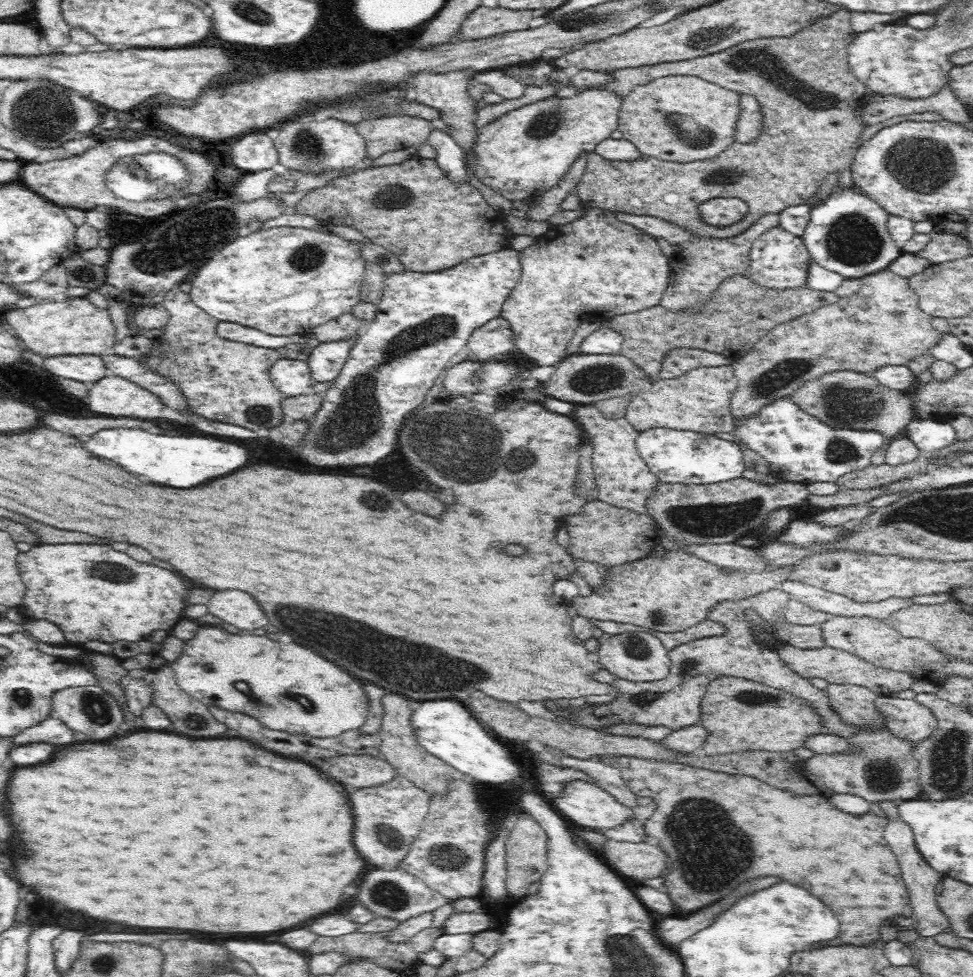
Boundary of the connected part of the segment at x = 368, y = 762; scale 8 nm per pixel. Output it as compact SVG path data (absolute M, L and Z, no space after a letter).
M306 754L304 762L320 766L326 774L330 774L329 780L338 781L346 788L378 786L398 776L388 762L385 762L379 756L374 757L370 754L335 755L324 757L324 760L320 760L320 758L312 760Z

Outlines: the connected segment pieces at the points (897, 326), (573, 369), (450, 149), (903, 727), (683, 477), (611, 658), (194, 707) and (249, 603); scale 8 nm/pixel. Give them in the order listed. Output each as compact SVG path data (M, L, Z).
M887 269L867 275L861 279L859 289L854 294L848 295L847 297L839 297L834 304L822 306L821 309L815 310L810 314L802 315L801 317L786 321L780 326L775 326L774 330L769 330L769 333L765 337L762 337L757 343L753 343L753 346L744 355L737 360L733 360L730 366L738 379L738 388L734 391L734 396L731 400L731 411L734 416L755 414L764 404L770 402L771 399L780 398L780 396L791 396L805 381L814 380L824 373L852 371L869 374L872 370L876 370L878 366L904 366L916 356L927 354L928 349L937 344L941 339L941 334L932 328L930 322L931 316L926 314L919 307L919 296L918 293L910 287L910 280L901 278Z
M574 354L565 356L556 364L556 370L551 374L550 379L544 383L547 393L552 396L552 398L577 406L590 405L594 402L598 402L598 400L623 396L624 394L630 394L631 391L636 391L637 394L645 390L649 385L650 382L645 382L641 374L639 374L638 369L634 368L634 363L618 354Z
M435 125L428 132L425 143L436 149L437 156L435 160L448 173L448 176L451 176L451 180L454 180L454 182L467 180L466 167L464 166L466 159L455 140L442 129L441 125Z
M877 697L875 702L878 710L886 715L889 727L902 738L917 742L936 730L935 721L930 719L928 709L915 698Z
M648 429L638 433L635 440L636 453L640 455L648 471L660 484L707 485L742 478L746 464L738 442L726 441L707 433Z
M631 629L626 634L612 636L606 642L602 642L593 659L598 661L599 668L610 673L612 678L642 684L658 682L667 678L667 671L670 666L670 659L667 654L668 652L663 649L662 644L654 636L648 632L638 632Z
M168 664L156 670L156 675L152 683L149 684L149 688L151 689L151 704L158 706L164 715L172 720L174 732L184 734L184 736L194 736L194 738L196 738L196 736L198 736L198 738L214 738L214 736L218 736L218 734L224 734L226 726L222 726L222 724L218 724L216 720L212 720L212 716L210 716L210 712L206 710L204 703L191 697L178 687L174 671Z
M240 590L216 592L208 600L208 614L242 630L266 626L266 616L262 610L258 610L258 606L254 606L254 600Z

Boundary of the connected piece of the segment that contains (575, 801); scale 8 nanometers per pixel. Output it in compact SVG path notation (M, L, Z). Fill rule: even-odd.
M570 779L562 782L559 787L562 790L562 796L552 800L552 806L556 806L556 810L564 816L570 818L570 822L576 822L580 826L601 830L606 828L614 828L616 824L624 822L626 818L634 818L633 811L613 799L610 794L602 791L596 785L580 779Z

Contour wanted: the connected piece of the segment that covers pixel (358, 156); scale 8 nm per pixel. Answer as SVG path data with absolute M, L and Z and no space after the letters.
M333 116L326 120L286 122L279 128L279 137L273 141L279 153L279 163L288 169L304 173L319 174L321 172L344 170L354 167L366 157L365 141L361 138L352 123L347 123Z

